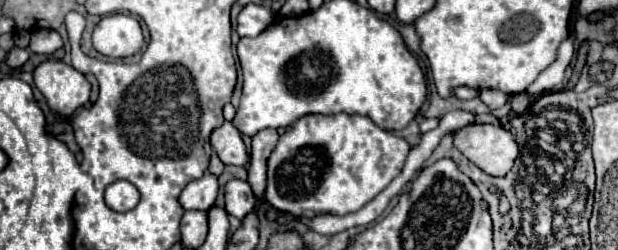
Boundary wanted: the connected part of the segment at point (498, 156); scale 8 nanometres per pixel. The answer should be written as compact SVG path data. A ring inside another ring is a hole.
M474 124L454 134L454 146L490 176L504 176L514 166L518 146L502 126Z

